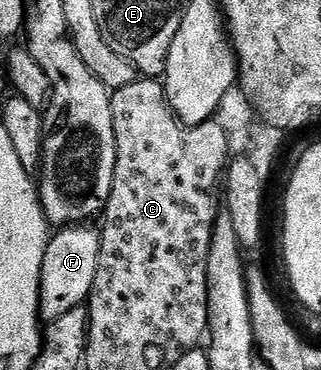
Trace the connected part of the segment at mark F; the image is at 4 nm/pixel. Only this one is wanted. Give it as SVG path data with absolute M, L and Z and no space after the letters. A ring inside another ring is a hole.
M85 224L62 227L51 236L44 251L44 267L40 271L38 315L43 322L60 319L67 311L87 304L94 290L96 267L100 263L101 232Z

